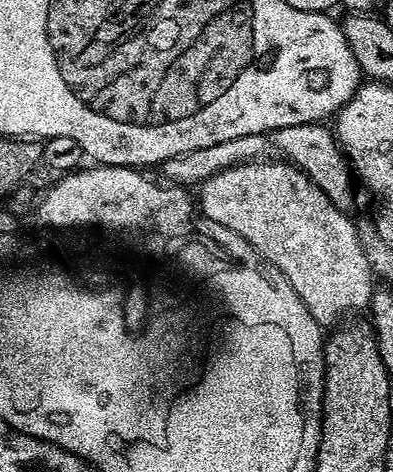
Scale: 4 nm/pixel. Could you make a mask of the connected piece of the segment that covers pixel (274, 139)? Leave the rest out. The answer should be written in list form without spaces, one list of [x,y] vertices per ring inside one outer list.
[[[313,122],[309,124],[293,124],[285,128],[270,130],[267,134],[237,136],[237,140],[225,140],[221,144],[212,144],[209,148],[197,148],[197,152],[189,152],[188,154],[174,153],[161,164],[161,171],[163,170],[164,174],[162,174],[162,177],[168,183],[193,188],[203,183],[209,176],[219,174],[222,170],[228,170],[231,166],[240,165],[244,160],[255,160],[260,156],[278,156],[280,159],[290,162],[291,165],[297,167],[301,172],[305,172],[309,176],[309,180],[313,180],[313,184],[317,184],[317,188],[321,188],[321,192],[325,192],[325,196],[329,196],[329,200],[337,209],[346,211],[348,209],[347,205],[351,202],[351,178],[353,182],[353,171],[344,155],[343,149],[335,141],[334,133],[328,127],[326,130],[325,127],[326,125]]]

